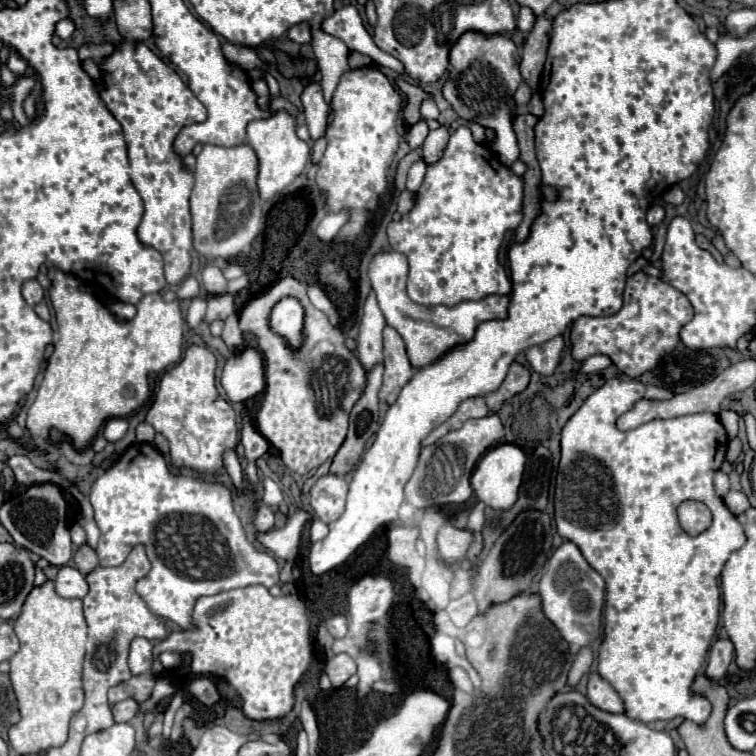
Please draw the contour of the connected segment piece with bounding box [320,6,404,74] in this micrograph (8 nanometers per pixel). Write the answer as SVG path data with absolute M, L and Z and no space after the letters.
M344 6L336 10L334 14L323 20L320 28L322 28L322 32L326 32L330 36L340 38L350 50L366 54L376 64L380 64L384 68L390 68L390 70L394 70L398 74L404 74L402 62L396 60L394 56L382 52L374 44L372 36L366 32L366 28L362 24L362 18L360 18L360 14L358 14L358 10L354 6Z

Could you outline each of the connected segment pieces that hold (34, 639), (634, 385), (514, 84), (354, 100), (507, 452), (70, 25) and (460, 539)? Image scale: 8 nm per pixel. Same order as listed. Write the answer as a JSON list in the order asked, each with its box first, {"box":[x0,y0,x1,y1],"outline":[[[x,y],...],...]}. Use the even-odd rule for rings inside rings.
[{"box":[8,580,86,754],"outline":[[[46,580],[42,586],[34,586],[32,592],[28,594],[28,598],[24,602],[24,608],[22,608],[22,614],[14,620],[14,632],[16,632],[18,640],[20,640],[20,650],[10,658],[10,680],[12,680],[12,688],[14,688],[16,700],[18,700],[20,722],[10,726],[8,738],[10,738],[12,748],[18,754],[38,754],[38,752],[44,752],[48,748],[62,746],[66,742],[66,738],[68,738],[68,722],[70,722],[72,714],[76,714],[82,708],[82,704],[84,704],[84,690],[82,690],[82,678],[80,676],[82,676],[82,660],[84,660],[84,654],[86,654],[86,620],[84,620],[84,614],[82,614],[82,600],[66,600],[66,598],[58,596],[56,590],[54,590],[54,582]]]},{"box":[554,378,746,722],"outline":[[[612,378],[610,382],[606,382],[604,386],[600,386],[596,392],[592,392],[586,402],[580,406],[580,410],[564,424],[562,428],[562,460],[560,460],[560,472],[556,476],[556,492],[554,492],[554,518],[556,518],[556,528],[558,534],[564,540],[574,542],[584,558],[588,560],[588,564],[604,578],[606,582],[606,604],[604,604],[604,640],[598,648],[598,674],[620,694],[620,698],[624,700],[624,708],[626,708],[626,716],[638,722],[654,722],[654,720],[672,720],[676,716],[680,718],[688,718],[692,722],[706,722],[708,714],[710,714],[710,702],[700,698],[700,696],[692,696],[690,694],[690,684],[694,682],[698,670],[702,668],[704,660],[706,660],[706,652],[712,644],[716,626],[718,626],[718,618],[720,618],[720,586],[718,586],[718,578],[722,572],[722,566],[728,562],[730,554],[738,548],[742,548],[746,544],[746,534],[742,530],[742,524],[738,522],[738,518],[728,510],[728,506],[724,504],[724,500],[714,492],[712,486],[712,476],[714,472],[722,466],[724,458],[726,458],[726,446],[728,446],[728,434],[726,428],[722,426],[720,418],[714,418],[714,414],[690,414],[690,416],[682,416],[682,418],[672,418],[672,420],[654,420],[654,422],[646,422],[634,430],[622,432],[616,428],[616,420],[618,416],[622,416],[624,412],[628,412],[632,408],[632,404],[638,398],[654,398],[654,400],[666,400],[672,398],[674,392],[666,390],[666,388],[658,388],[658,386],[650,386],[650,384],[642,384],[638,380],[630,380],[630,378]],[[684,500],[696,500],[696,502],[704,502],[710,512],[712,512],[712,524],[710,528],[706,528],[704,532],[700,532],[698,536],[690,536],[682,530],[680,522],[678,522],[678,514],[676,508],[684,502]]]},{"box":[442,30,522,166],"outline":[[[468,30],[450,48],[452,68],[442,88],[444,98],[450,102],[450,106],[460,118],[468,118],[482,124],[484,128],[496,130],[496,140],[492,142],[492,150],[506,166],[510,166],[518,158],[516,134],[512,130],[512,114],[514,114],[512,96],[522,80],[518,72],[518,64],[520,64],[520,54],[510,38],[502,34],[482,34],[476,30]]]},{"box":[316,68,400,244],"outline":[[[358,68],[340,78],[332,98],[334,118],[326,132],[328,146],[316,174],[318,186],[326,190],[328,208],[334,212],[342,208],[350,210],[350,222],[338,234],[340,242],[348,244],[362,232],[368,220],[370,202],[386,190],[386,170],[398,150],[396,116],[400,108],[400,94],[380,70]]]},{"box":[470,444,526,510],"outline":[[[500,444],[492,450],[488,450],[476,464],[470,484],[474,488],[474,494],[478,496],[480,502],[494,510],[510,510],[514,502],[518,500],[518,488],[522,484],[524,476],[524,466],[526,466],[526,454],[514,446],[514,444]]]},{"box":[56,18,74,40],"outline":[[[64,18],[64,20],[58,22],[58,26],[56,26],[56,34],[58,34],[62,40],[70,38],[72,32],[74,32],[74,22],[72,22],[72,18]]]},{"box":[438,524,474,562],"outline":[[[444,524],[438,532],[438,552],[446,562],[464,560],[470,544],[474,542],[474,534],[468,528],[456,528],[454,524]]]}]

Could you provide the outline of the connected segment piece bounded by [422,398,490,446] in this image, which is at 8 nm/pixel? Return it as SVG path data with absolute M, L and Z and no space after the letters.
M468 398L468 400L464 400L464 402L458 406L458 410L456 410L444 424L440 424L436 430L432 430L432 432L424 438L422 446L434 444L434 442L436 442L438 438L442 438L446 432L460 428L468 418L482 418L482 416L486 416L488 412L490 412L490 410L488 410L484 398Z

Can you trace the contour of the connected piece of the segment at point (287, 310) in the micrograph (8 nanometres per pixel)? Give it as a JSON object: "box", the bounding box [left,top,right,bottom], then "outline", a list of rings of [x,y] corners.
{"box":[270,298,304,348],"outline":[[[282,298],[270,314],[270,326],[276,334],[284,336],[290,346],[298,348],[302,344],[302,322],[304,310],[296,298]]]}

